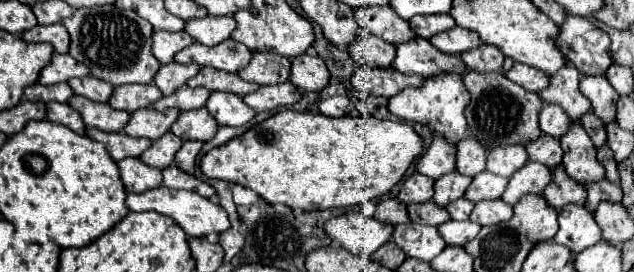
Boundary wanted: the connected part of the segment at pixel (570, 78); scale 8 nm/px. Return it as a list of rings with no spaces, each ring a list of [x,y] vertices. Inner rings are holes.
[[[565,66],[559,70],[559,74],[551,76],[551,84],[547,90],[541,90],[539,96],[547,104],[563,106],[563,112],[573,120],[581,120],[583,114],[591,110],[589,100],[579,90],[579,72],[575,66]]]

